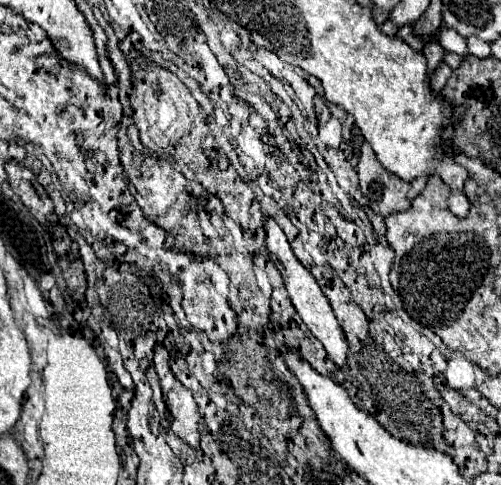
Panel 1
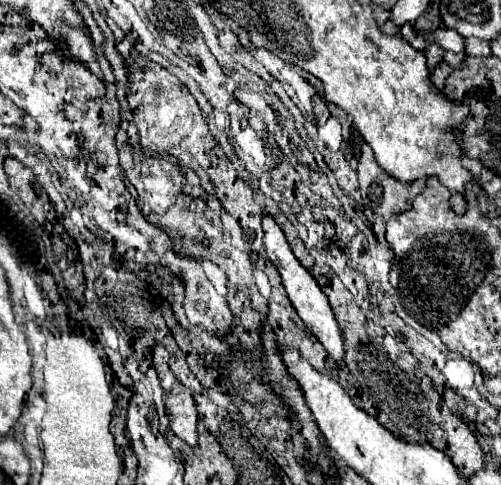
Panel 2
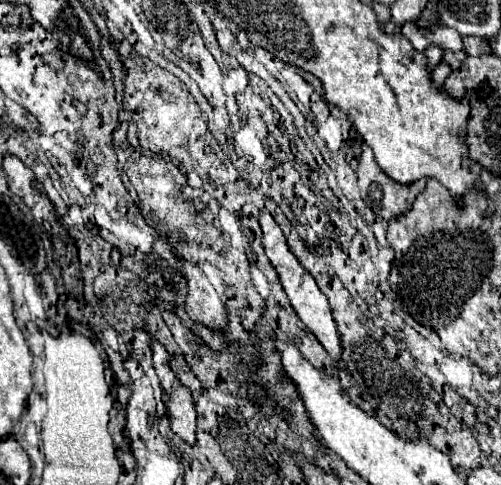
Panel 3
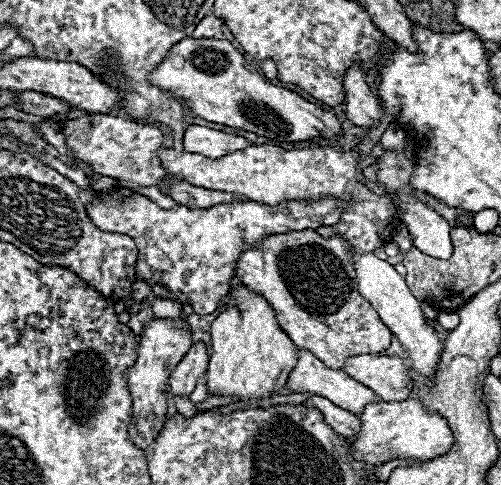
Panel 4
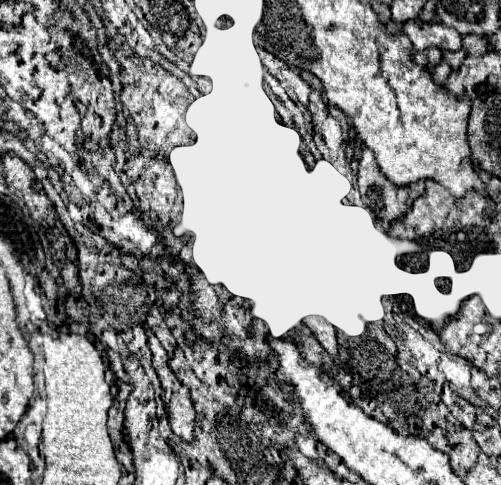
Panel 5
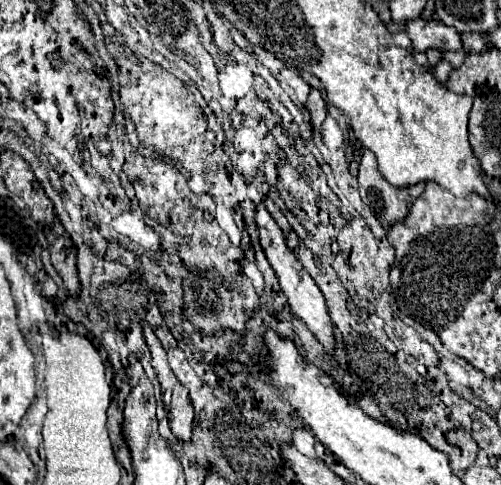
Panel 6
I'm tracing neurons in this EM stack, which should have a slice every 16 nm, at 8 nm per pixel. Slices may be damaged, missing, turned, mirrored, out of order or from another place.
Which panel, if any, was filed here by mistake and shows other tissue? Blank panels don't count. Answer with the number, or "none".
4

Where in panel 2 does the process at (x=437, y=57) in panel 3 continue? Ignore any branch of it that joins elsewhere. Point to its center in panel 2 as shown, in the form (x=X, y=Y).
(x=434, y=53)

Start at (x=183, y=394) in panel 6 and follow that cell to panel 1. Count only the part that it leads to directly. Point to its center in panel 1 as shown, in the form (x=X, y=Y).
(x=184, y=411)

